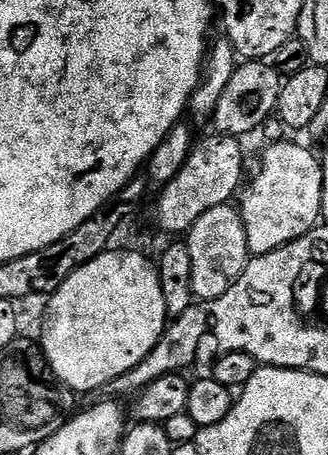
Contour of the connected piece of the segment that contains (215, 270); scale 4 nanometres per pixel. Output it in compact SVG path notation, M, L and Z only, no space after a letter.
M230 204L216 206L202 214L188 230L186 243L190 256L193 297L202 302L221 297L237 279L250 256L244 224L239 211Z

